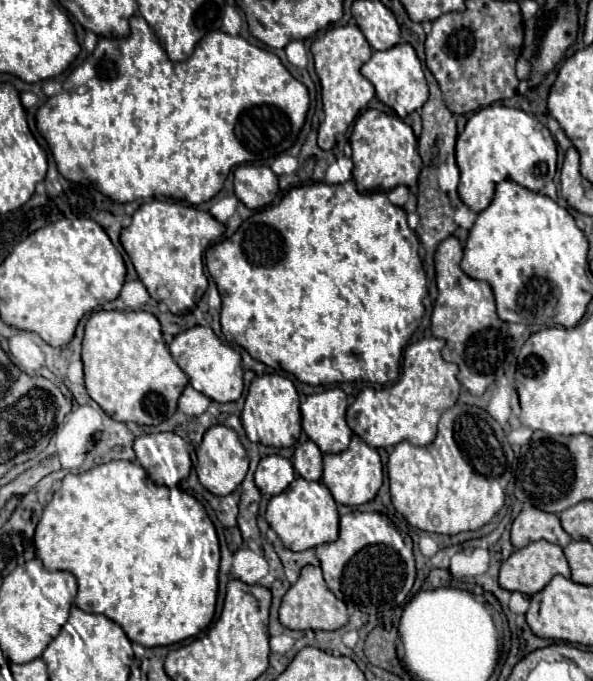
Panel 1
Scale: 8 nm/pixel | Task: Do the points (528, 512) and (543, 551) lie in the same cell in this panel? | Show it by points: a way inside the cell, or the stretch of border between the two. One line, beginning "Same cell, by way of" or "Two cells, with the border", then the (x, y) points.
Two cells, with the border (514, 550), (522, 549), (529, 545), (529, 543), (540, 540), (555, 543), (555, 545), (563, 548)

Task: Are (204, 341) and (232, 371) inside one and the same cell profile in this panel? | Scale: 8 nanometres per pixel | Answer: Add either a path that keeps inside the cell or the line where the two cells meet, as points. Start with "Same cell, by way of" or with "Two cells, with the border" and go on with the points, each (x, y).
Same cell, by way of (222, 365)

